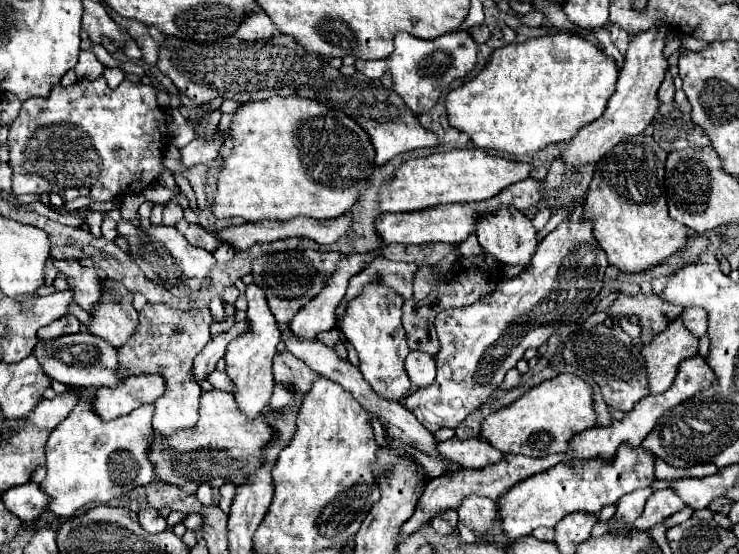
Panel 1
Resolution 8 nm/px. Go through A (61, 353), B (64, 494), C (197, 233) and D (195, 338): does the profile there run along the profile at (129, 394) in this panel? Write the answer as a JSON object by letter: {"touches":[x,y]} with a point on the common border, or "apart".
{"A":{"touches":[108,386]},"B":{"touches":[115,417]},"C":"apart","D":{"touches":[150,374]}}

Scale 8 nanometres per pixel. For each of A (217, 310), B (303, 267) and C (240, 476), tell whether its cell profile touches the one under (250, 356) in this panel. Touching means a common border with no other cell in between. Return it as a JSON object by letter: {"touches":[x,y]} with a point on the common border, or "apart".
{"A":"apart","B":{"touches":[266,301]},"C":{"touches":[244,413]}}

